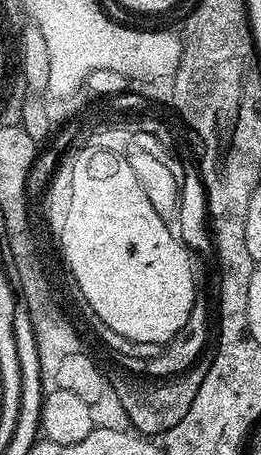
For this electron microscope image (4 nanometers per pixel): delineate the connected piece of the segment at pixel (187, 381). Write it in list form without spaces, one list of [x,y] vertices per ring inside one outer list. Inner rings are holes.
[[[201,357],[189,368],[176,377],[166,378],[164,381],[149,381],[153,383],[136,383],[129,375],[112,376],[111,391],[117,394],[116,406],[123,413],[127,413],[129,427],[134,432],[145,437],[161,437],[170,431],[191,409],[191,401],[195,401],[195,393],[199,393],[199,385],[203,385],[203,377],[207,377],[207,369],[211,369],[211,358]]]

